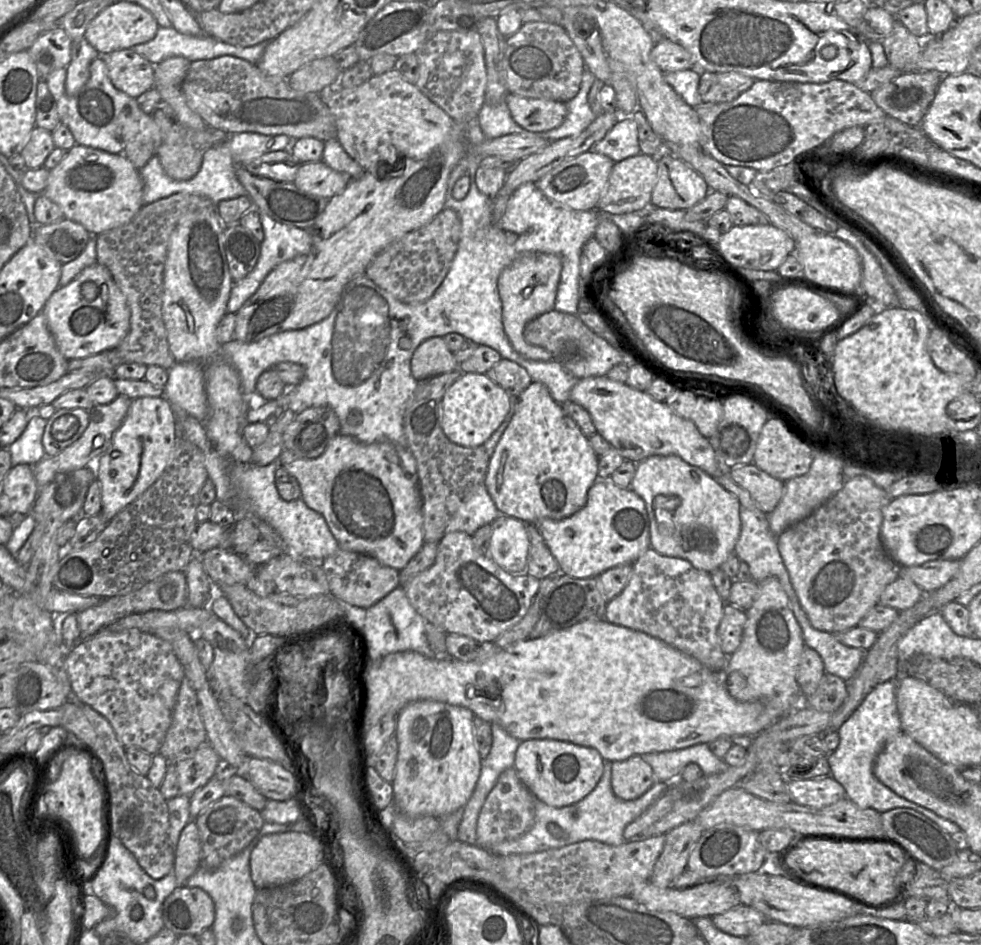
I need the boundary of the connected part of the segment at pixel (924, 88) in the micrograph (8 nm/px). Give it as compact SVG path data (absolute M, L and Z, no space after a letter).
M930 70L904 72L874 89L870 95L889 116L920 127L943 76Z

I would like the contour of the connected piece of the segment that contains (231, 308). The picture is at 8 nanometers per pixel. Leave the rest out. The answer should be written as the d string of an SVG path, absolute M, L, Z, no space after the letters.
M259 212L259 216L264 231L264 239L260 242L260 255L253 270L233 284L227 313L236 313L277 265L296 256L308 254L312 249L312 235L309 230L282 224L263 212Z

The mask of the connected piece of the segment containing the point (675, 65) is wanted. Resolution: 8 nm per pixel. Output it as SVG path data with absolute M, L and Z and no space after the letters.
M667 38L654 44L651 57L663 73L693 68L691 54L683 46Z

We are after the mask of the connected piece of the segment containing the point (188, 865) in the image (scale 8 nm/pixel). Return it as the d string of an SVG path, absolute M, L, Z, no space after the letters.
M194 819L187 823L181 831L174 851L173 872L177 887L185 885L200 866L201 839Z

